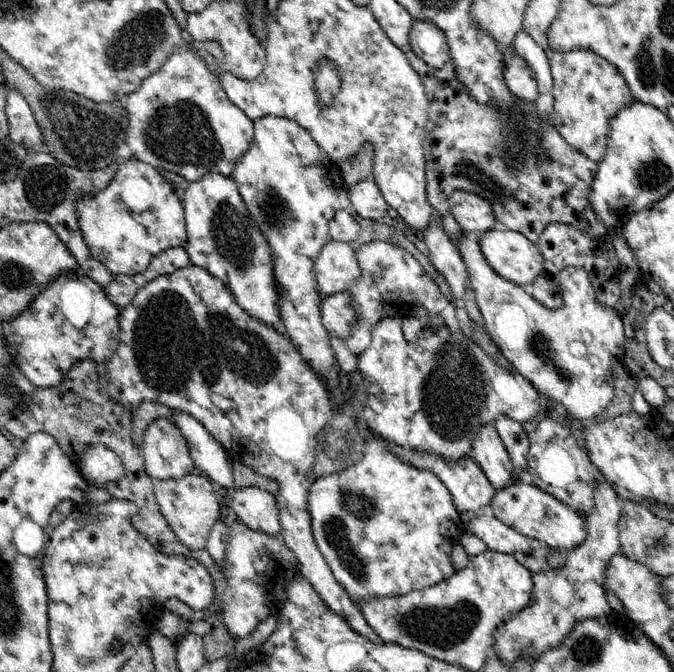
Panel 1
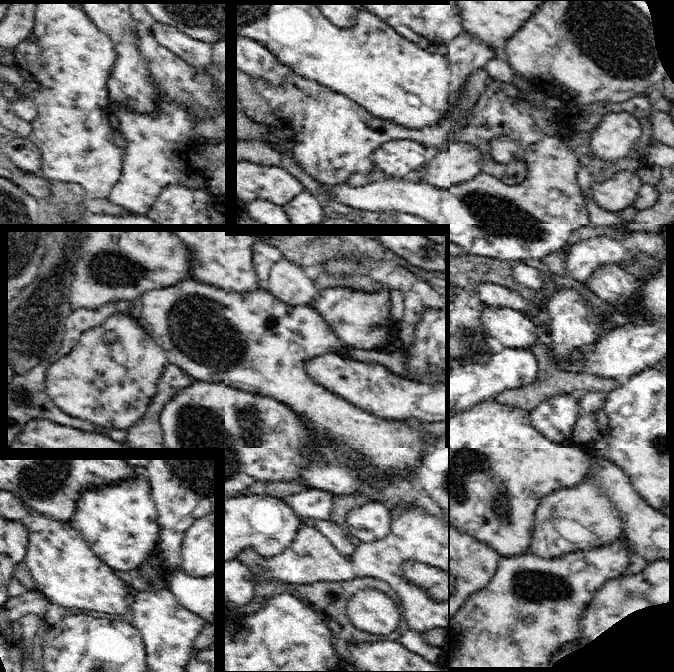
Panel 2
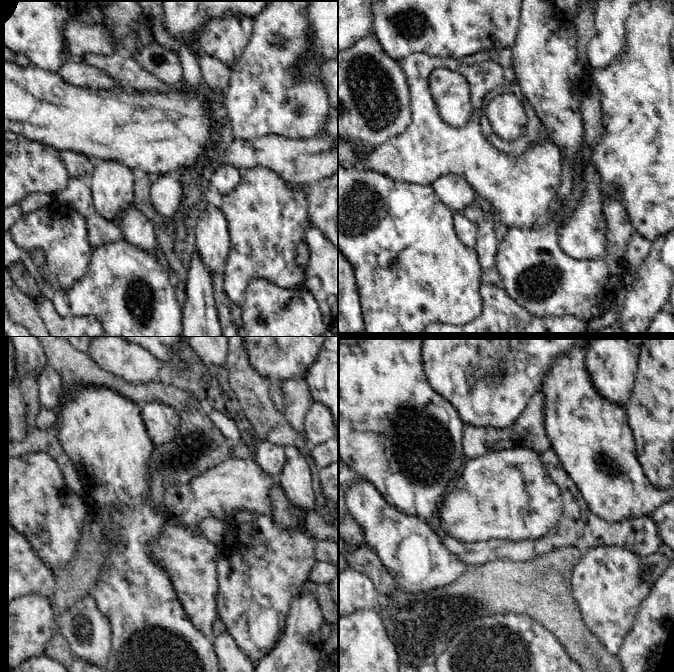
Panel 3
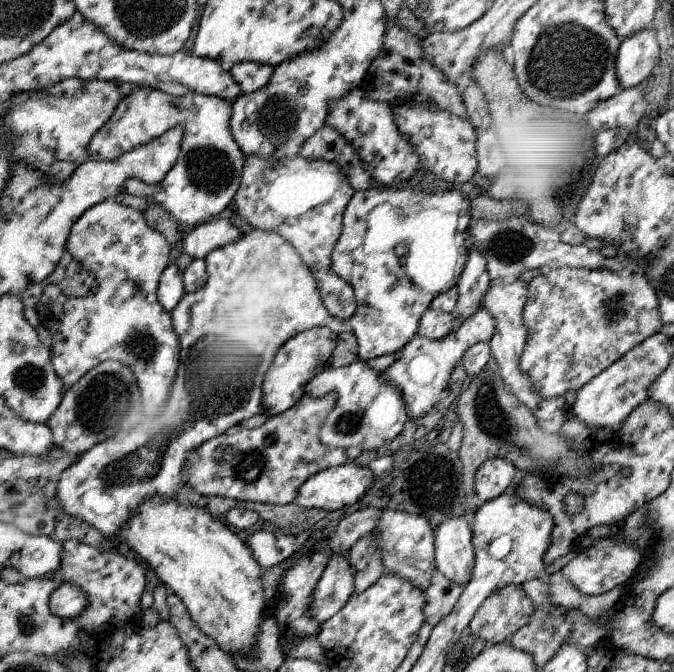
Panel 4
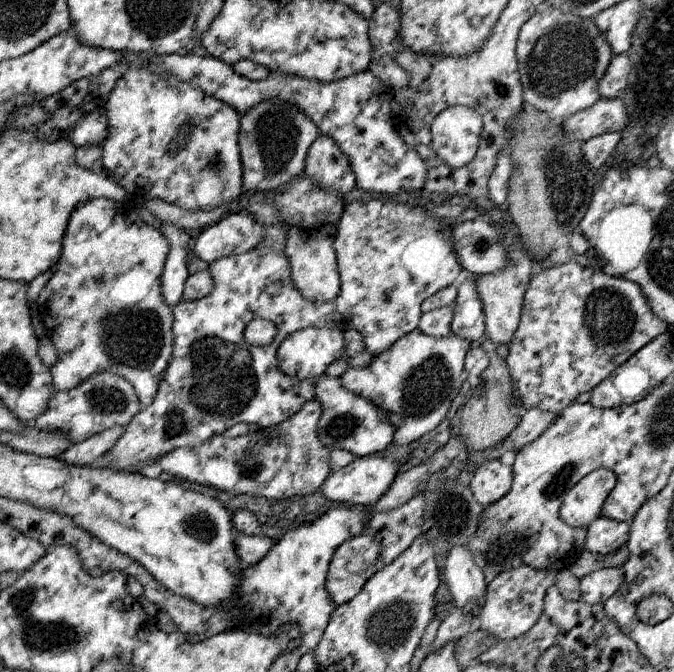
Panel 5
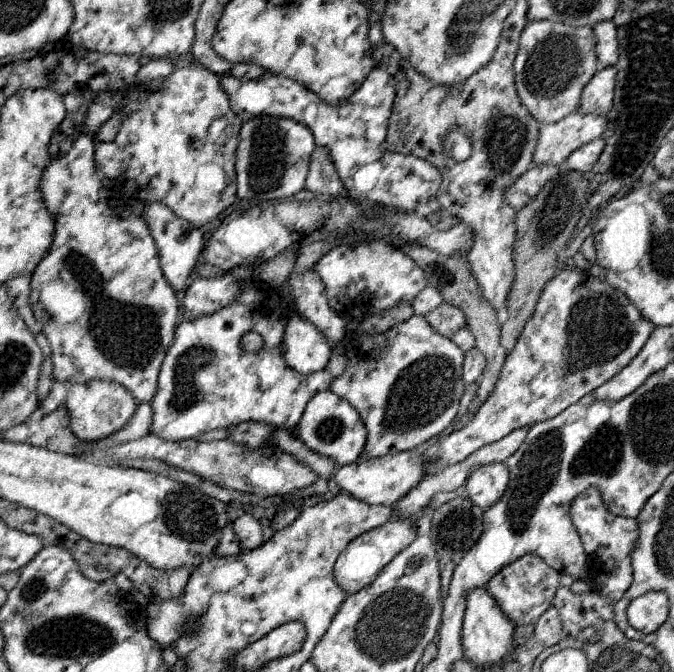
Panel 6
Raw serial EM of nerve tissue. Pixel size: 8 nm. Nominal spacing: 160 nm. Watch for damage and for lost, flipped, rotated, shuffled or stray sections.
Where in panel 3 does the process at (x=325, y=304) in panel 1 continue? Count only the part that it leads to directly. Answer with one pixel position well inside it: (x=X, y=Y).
(x=280, y=331)

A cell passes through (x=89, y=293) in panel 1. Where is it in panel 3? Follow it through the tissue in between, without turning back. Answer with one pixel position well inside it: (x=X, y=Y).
(x=611, y=364)

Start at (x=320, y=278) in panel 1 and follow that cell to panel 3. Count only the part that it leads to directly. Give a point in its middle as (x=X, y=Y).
(x=318, y=425)

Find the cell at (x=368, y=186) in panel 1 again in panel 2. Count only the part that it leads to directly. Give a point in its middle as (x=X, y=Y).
(x=305, y=210)

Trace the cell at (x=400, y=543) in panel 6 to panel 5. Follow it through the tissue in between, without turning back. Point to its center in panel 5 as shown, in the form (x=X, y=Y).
(x=356, y=560)

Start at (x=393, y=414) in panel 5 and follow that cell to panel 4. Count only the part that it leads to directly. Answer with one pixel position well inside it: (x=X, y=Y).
(x=424, y=370)

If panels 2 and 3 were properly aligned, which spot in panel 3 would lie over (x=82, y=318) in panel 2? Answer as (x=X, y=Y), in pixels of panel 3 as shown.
(x=496, y=552)

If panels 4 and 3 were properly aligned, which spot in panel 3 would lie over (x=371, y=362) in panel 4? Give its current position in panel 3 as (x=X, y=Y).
(x=307, y=356)

